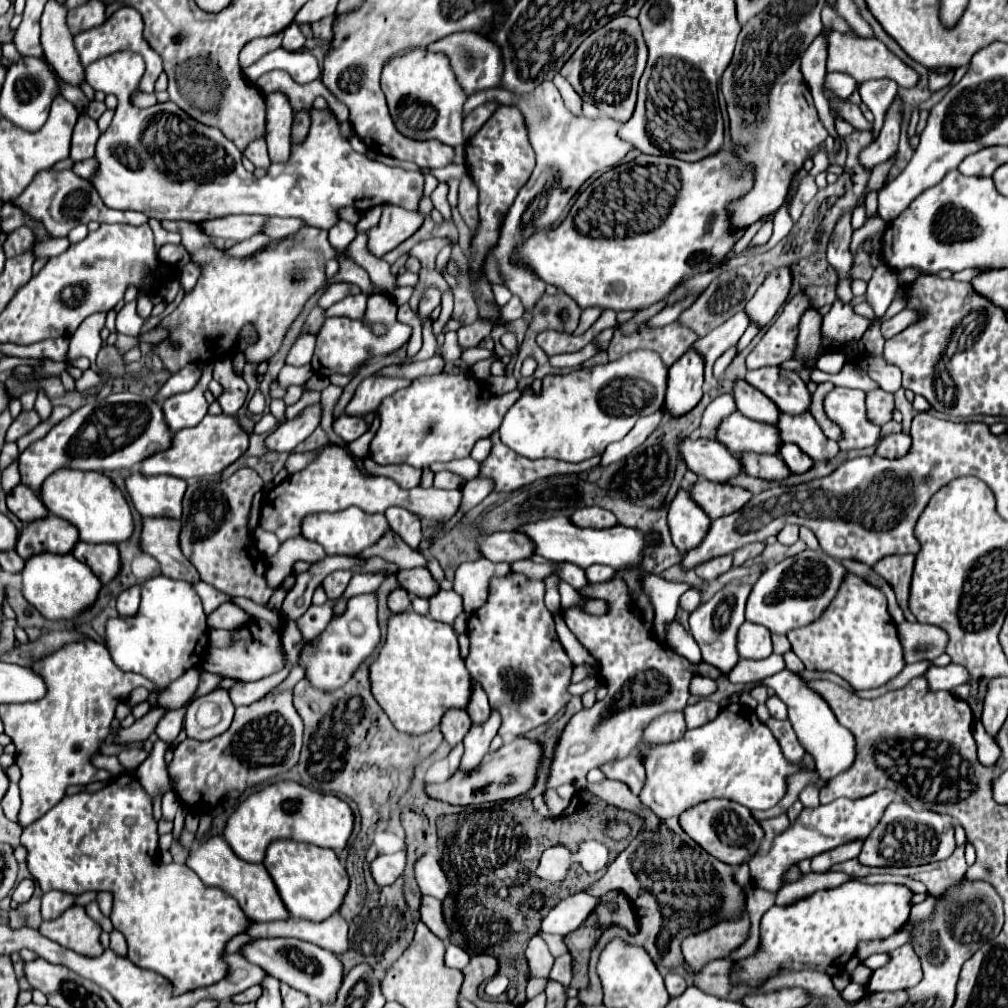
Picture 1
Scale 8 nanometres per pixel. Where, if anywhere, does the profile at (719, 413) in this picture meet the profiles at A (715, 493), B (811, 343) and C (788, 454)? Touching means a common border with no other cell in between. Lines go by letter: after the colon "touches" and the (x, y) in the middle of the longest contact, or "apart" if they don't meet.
A: apart
B: apart
C: apart

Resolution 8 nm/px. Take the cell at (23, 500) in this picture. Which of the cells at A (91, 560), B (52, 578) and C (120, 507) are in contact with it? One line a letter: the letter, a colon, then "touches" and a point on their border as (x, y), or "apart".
A: apart
B: apart
C: touches (43, 503)

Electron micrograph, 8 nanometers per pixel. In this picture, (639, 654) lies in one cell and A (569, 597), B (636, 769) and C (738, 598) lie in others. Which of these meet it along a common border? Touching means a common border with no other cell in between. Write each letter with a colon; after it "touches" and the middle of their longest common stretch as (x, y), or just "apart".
A: touches (571, 605)
B: touches (616, 758)
C: touches (713, 666)

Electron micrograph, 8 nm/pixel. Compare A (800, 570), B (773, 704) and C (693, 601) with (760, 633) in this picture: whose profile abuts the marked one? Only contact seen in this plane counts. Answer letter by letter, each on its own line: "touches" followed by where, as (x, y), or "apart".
A: touches (760, 625)
B: apart
C: apart

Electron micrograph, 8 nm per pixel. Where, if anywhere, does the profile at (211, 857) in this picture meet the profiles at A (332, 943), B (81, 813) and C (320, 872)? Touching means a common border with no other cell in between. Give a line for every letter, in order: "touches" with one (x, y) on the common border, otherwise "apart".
A: touches (270, 921)
B: touches (220, 889)
C: touches (276, 889)

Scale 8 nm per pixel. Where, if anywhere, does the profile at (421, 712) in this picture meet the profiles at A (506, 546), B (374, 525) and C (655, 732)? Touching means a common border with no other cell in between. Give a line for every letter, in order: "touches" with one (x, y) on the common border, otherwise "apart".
A: apart
B: apart
C: apart

